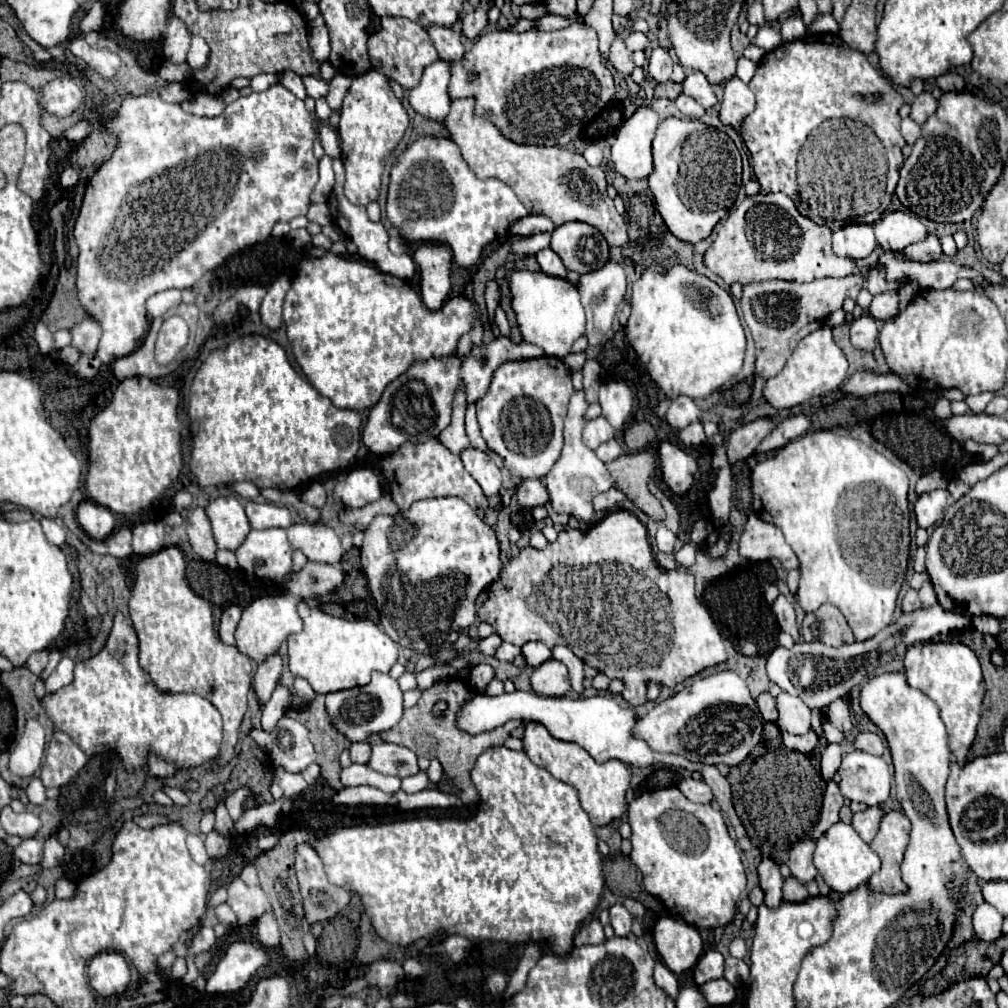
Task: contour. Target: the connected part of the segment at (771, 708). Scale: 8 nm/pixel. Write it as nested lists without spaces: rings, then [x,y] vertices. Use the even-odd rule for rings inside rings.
[[[763,692],[763,694],[759,694],[759,698],[757,698],[757,706],[759,706],[759,712],[761,712],[761,716],[763,716],[767,722],[775,722],[775,720],[777,720],[775,698],[773,698],[769,692]]]

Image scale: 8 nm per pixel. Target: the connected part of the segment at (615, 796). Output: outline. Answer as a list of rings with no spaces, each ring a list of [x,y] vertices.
[[[527,722],[525,724],[525,736],[523,736],[523,746],[527,756],[541,768],[549,770],[555,778],[571,784],[579,792],[579,800],[583,810],[589,814],[591,822],[597,826],[605,826],[611,820],[621,818],[625,812],[625,792],[629,788],[631,772],[629,766],[619,762],[619,760],[607,760],[603,764],[595,762],[591,754],[581,748],[579,744],[573,742],[561,742],[553,738],[547,728],[539,722]]]

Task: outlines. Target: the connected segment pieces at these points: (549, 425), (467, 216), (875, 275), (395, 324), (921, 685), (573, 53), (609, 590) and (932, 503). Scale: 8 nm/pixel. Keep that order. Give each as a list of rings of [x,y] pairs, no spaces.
[[[551,356],[505,362],[493,374],[485,398],[477,402],[477,420],[483,440],[503,458],[505,468],[517,478],[543,478],[561,454],[563,420],[575,390],[571,370],[557,366],[561,366],[561,360]]]
[[[431,136],[419,138],[399,156],[399,160],[391,170],[389,196],[387,196],[387,218],[391,220],[391,224],[399,228],[401,236],[411,242],[423,240],[423,242],[447,244],[455,254],[455,264],[463,268],[473,266],[479,260],[483,246],[487,246],[491,240],[499,236],[507,236],[509,226],[527,214],[529,212],[525,210],[525,206],[519,202],[515,192],[505,182],[497,178],[487,178],[487,180],[477,178],[469,170],[467,162],[461,158],[459,146],[447,138],[431,138]]]
[[[755,194],[755,196],[747,196],[735,210],[729,212],[729,216],[725,220],[719,222],[717,226],[717,238],[715,242],[709,246],[709,250],[703,256],[705,266],[717,274],[719,278],[723,278],[725,284],[759,284],[765,280],[791,280],[791,282],[811,282],[813,278],[825,278],[825,276],[849,276],[849,274],[865,274],[865,290],[873,296],[877,294],[885,294],[885,292],[899,292],[909,278],[901,278],[901,280],[887,280],[887,272],[885,268],[877,268],[877,264],[863,264],[857,262],[853,258],[841,258],[837,254],[833,254],[831,250],[831,230],[827,226],[819,226],[815,222],[811,222],[809,218],[801,216],[793,204],[791,198],[787,198],[785,194]]]
[[[329,252],[323,258],[301,262],[299,274],[285,296],[283,320],[295,362],[301,366],[311,386],[337,408],[369,410],[379,402],[385,386],[401,376],[415,360],[447,356],[457,350],[459,338],[471,330],[473,304],[463,296],[455,296],[439,310],[429,310],[421,296],[401,278],[383,274],[367,262]]]
[[[955,642],[915,644],[905,654],[905,676],[909,686],[921,690],[937,704],[941,720],[949,734],[949,748],[955,754],[957,762],[963,766],[975,738],[975,728],[979,722],[981,702],[985,694],[985,682],[975,652],[965,644]]]
[[[573,24],[565,30],[555,30],[555,32],[539,32],[539,30],[531,30],[531,32],[511,32],[511,30],[489,30],[487,34],[479,36],[475,40],[475,44],[471,46],[469,52],[465,52],[465,58],[461,58],[461,62],[449,62],[449,70],[453,74],[453,78],[449,78],[449,100],[457,100],[457,98],[475,98],[475,114],[477,116],[485,116],[489,118],[489,122],[493,122],[501,134],[505,134],[505,138],[509,138],[511,142],[521,142],[521,144],[533,144],[533,146],[565,146],[573,140],[579,138],[579,134],[583,132],[583,128],[609,104],[609,100],[613,98],[615,92],[615,84],[613,84],[613,76],[607,70],[605,62],[599,56],[597,50],[597,32],[587,26],[587,24]]]
[[[615,510],[615,512],[607,514],[599,524],[593,524],[587,532],[571,530],[571,528],[569,530],[561,530],[557,540],[553,544],[547,544],[543,550],[535,550],[531,546],[521,550],[521,554],[517,558],[509,560],[509,564],[503,570],[501,580],[497,584],[493,584],[491,590],[493,590],[493,594],[479,608],[479,620],[491,624],[505,642],[511,642],[515,646],[523,646],[525,642],[539,640],[539,642],[547,644],[549,648],[553,648],[555,644],[563,642],[587,666],[597,668],[599,672],[607,674],[609,678],[623,680],[625,682],[623,698],[627,702],[631,702],[633,706],[641,706],[641,704],[647,702],[647,696],[645,696],[647,682],[657,682],[657,684],[673,688],[675,684],[683,682],[685,678],[689,678],[689,676],[693,676],[693,674],[697,674],[697,672],[701,672],[701,670],[705,670],[709,666],[715,666],[715,664],[727,660],[727,652],[725,652],[723,640],[719,636],[719,630],[717,630],[711,614],[705,610],[705,606],[695,596],[695,578],[693,578],[693,574],[689,570],[665,570],[665,568],[661,568],[657,564],[657,560],[653,558],[653,552],[651,552],[651,546],[649,546],[649,540],[647,540],[647,528],[639,522],[637,516],[633,516],[627,510]]]
[[[937,488],[933,492],[921,494],[913,508],[919,528],[927,530],[927,528],[935,526],[937,520],[943,516],[947,504],[949,504],[949,490],[945,490],[945,488]]]

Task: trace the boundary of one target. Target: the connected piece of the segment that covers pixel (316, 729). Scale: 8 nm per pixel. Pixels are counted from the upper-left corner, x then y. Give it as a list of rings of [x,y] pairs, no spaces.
[[[317,694],[309,708],[287,710],[287,716],[301,720],[311,730],[311,742],[317,750],[317,764],[321,768],[321,776],[331,788],[339,790],[339,774],[343,770],[339,764],[339,752],[345,750],[347,738],[339,730],[333,730],[325,710],[325,696]]]

